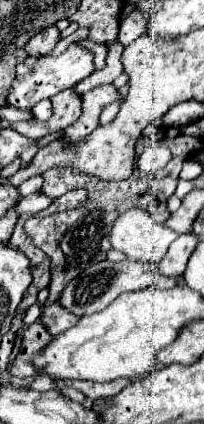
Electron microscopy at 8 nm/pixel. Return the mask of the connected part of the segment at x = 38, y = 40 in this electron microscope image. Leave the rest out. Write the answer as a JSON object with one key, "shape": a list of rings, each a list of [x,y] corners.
{"shape":[[[48,26],[46,30],[38,32],[25,45],[25,50],[29,56],[44,56],[48,54],[58,42],[58,28],[56,26]]]}

